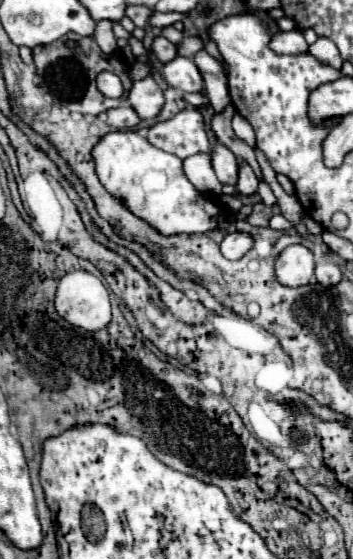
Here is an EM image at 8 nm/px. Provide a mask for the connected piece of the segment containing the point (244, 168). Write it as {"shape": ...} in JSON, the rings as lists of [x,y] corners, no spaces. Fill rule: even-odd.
{"shape":[[[246,161],[238,163],[238,183],[236,183],[236,189],[242,195],[254,195],[256,189],[258,189],[258,177],[254,175],[252,167]]]}

